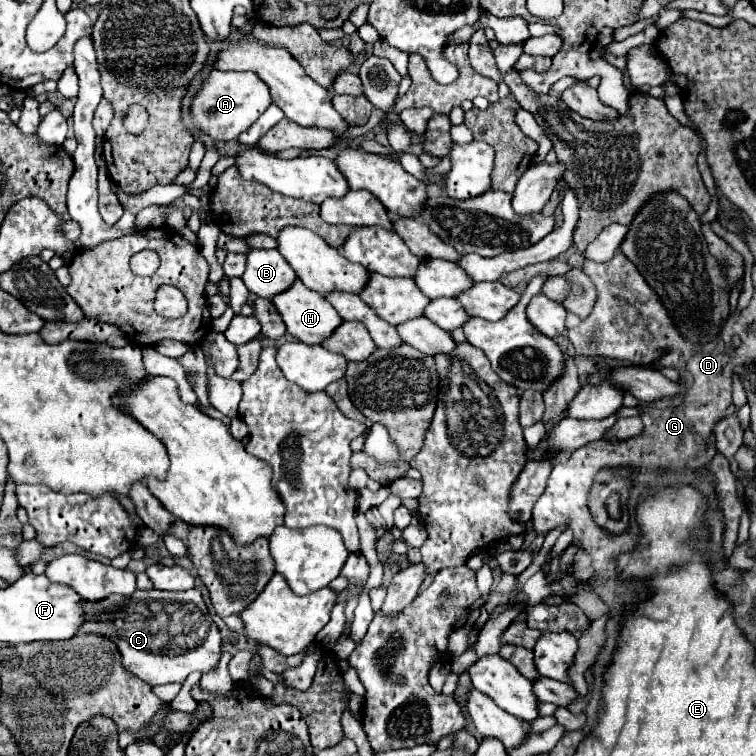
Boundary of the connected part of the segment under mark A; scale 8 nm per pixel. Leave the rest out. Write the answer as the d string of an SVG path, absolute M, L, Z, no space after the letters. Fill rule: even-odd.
M212 70L198 92L192 98L190 118L196 130L210 136L212 140L234 140L240 132L244 132L258 116L272 104L268 86L258 80L252 72L220 72Z

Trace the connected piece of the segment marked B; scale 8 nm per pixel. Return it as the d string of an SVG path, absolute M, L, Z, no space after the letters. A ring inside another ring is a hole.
M276 248L270 250L248 250L246 252L246 272L242 276L246 288L262 298L272 298L284 288L296 280L296 272L292 266L276 252Z

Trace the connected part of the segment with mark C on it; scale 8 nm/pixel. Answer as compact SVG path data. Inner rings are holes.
M192 588L184 592L164 592L164 590L136 590L134 596L112 594L106 600L88 602L82 600L84 624L80 624L78 634L100 634L112 640L122 656L124 670L132 672L146 684L170 684L184 682L192 672L208 672L216 666L220 658L222 636L218 626L208 614L208 608L202 600L202 594ZM144 594L144 596L140 596ZM178 602L178 604L174 604ZM176 612L178 616L188 616L188 632L186 636L170 636L168 622Z

